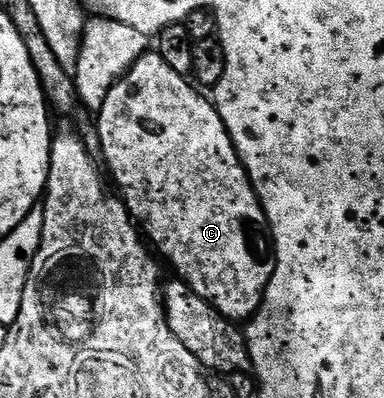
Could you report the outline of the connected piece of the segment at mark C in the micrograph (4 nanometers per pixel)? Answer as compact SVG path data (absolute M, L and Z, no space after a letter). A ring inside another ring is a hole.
M158 51L145 52L113 86L110 94L106 94L106 102L98 113L98 152L108 163L107 175L112 175L120 187L118 196L129 216L139 225L150 244L152 239L151 247L176 267L175 275L227 320L248 322L264 300L264 291L274 267L268 219L246 170L240 164L230 134L216 112L215 103L209 97L207 100L199 96L195 92L197 89L188 82L185 76L170 68Z

